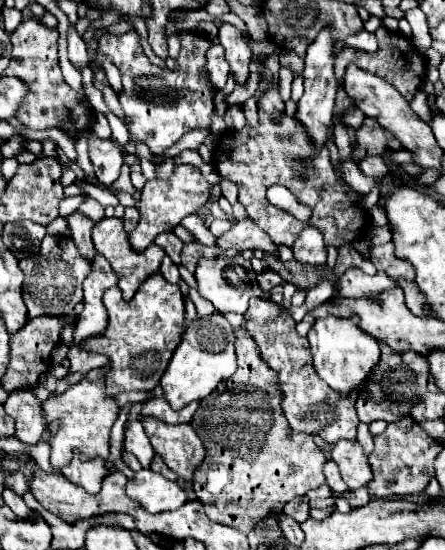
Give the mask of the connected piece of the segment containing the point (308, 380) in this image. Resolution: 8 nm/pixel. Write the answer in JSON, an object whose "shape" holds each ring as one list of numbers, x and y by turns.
{"shape":[[252,298,248,310,242,316,242,326,252,334,254,342,260,348,260,354,264,356,264,362,278,372,284,390,282,408,290,426,296,432,318,434,328,444,336,444,338,440,354,440,356,428,360,424,354,408,356,396,348,394,348,398,344,398,344,394,332,394,332,390,328,390,328,386,324,386,324,382,316,378,308,340,296,332,296,324,290,318,288,310,270,300]]}

